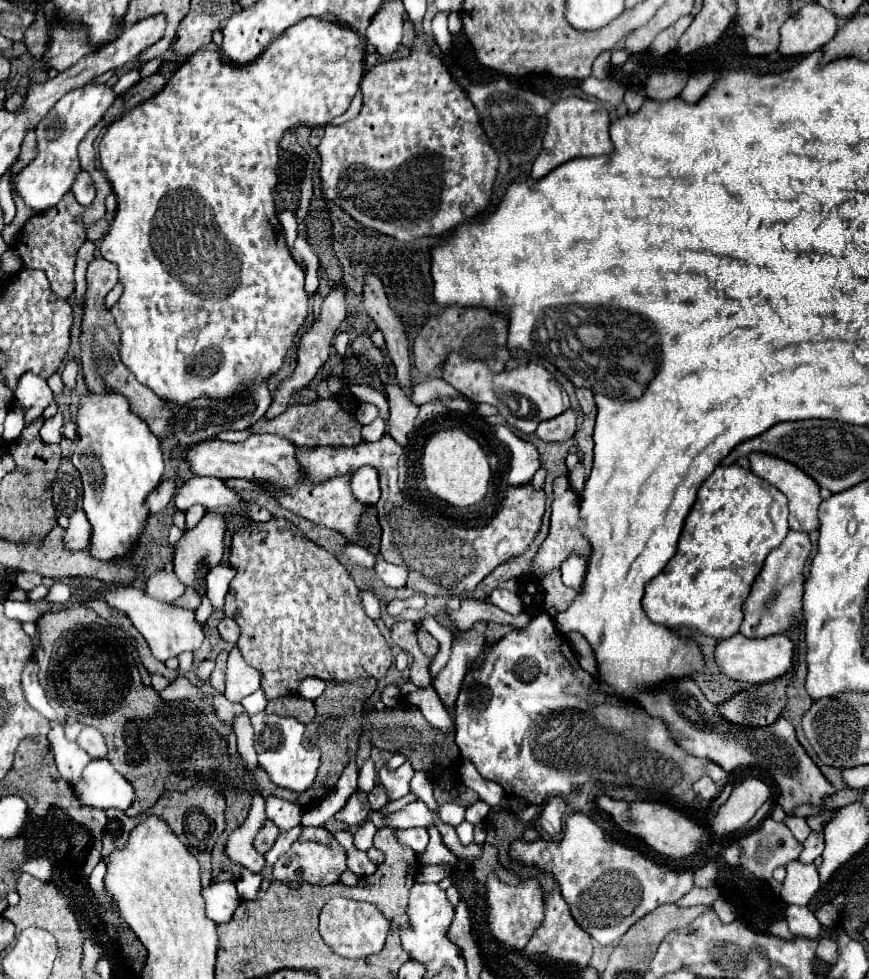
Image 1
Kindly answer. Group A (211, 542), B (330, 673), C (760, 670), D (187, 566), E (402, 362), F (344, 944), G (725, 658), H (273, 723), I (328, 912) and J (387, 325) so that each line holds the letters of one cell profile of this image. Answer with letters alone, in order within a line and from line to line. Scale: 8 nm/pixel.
A D
B
C G
E J
F I
H

